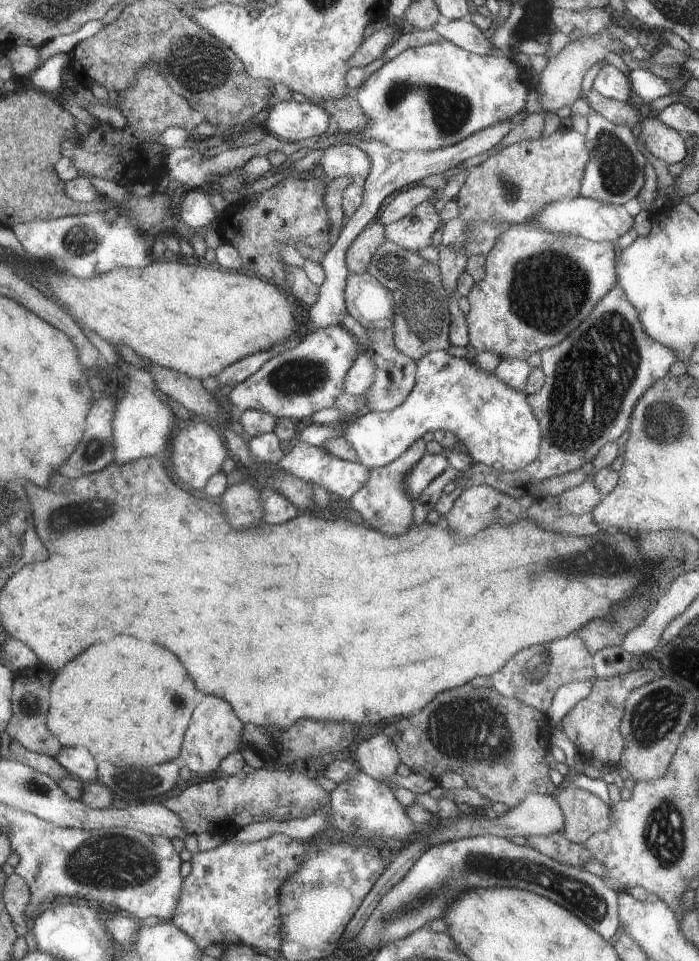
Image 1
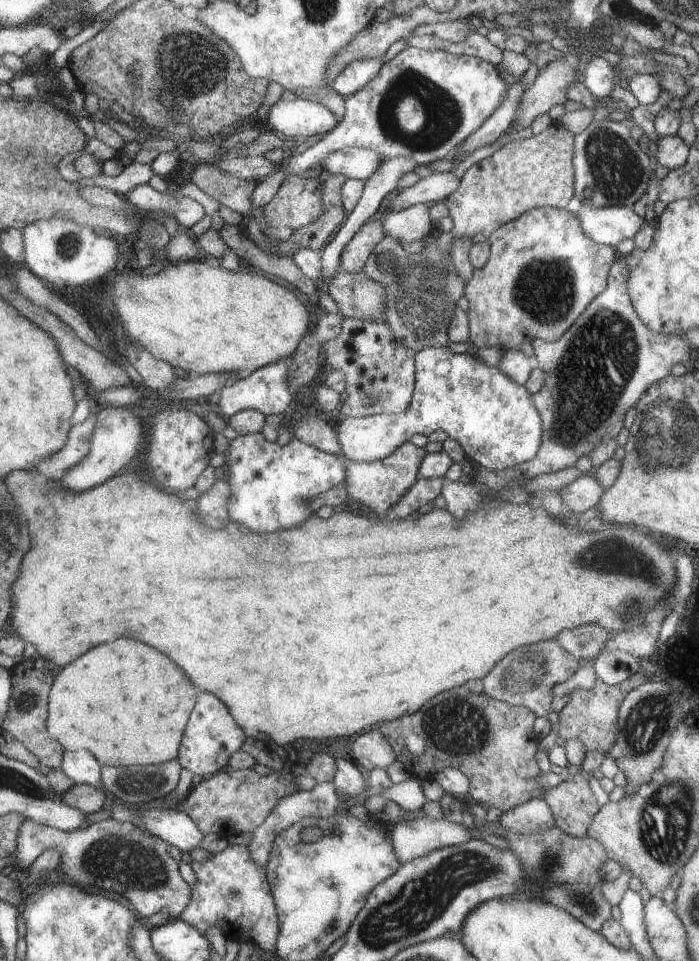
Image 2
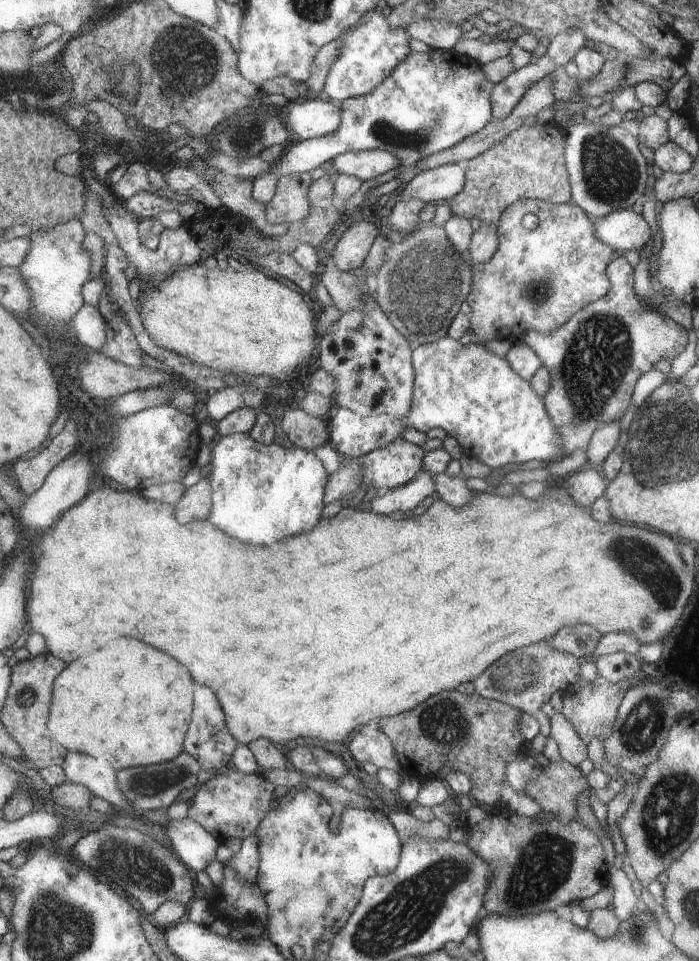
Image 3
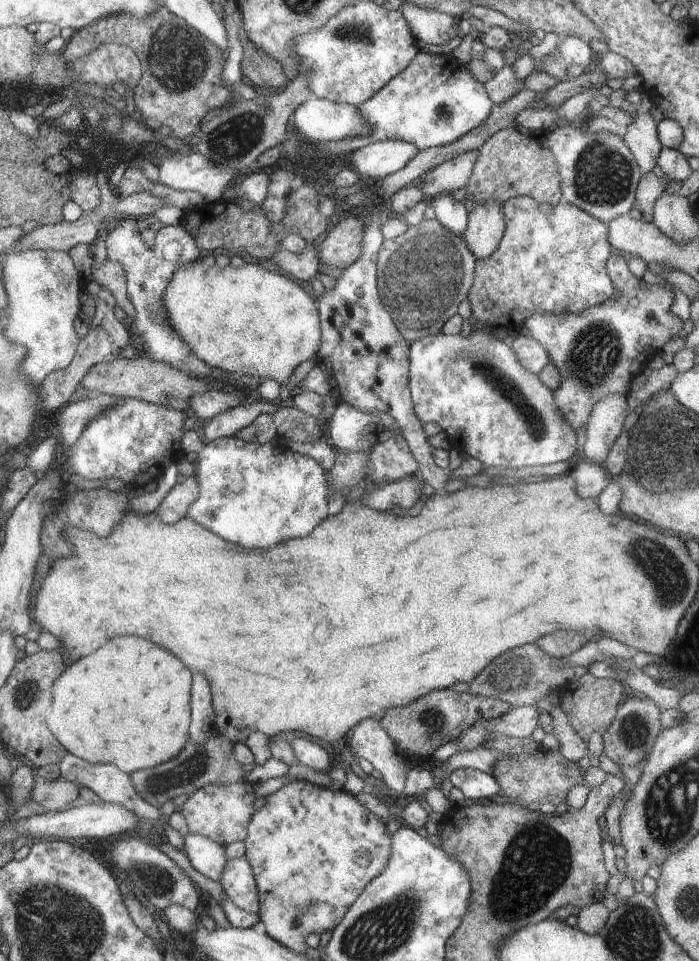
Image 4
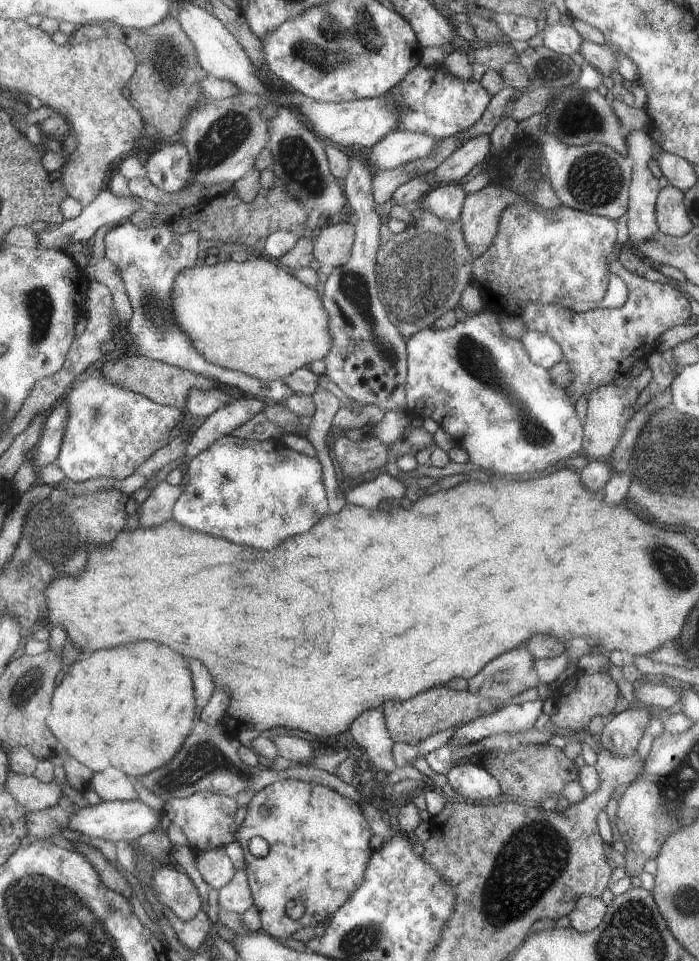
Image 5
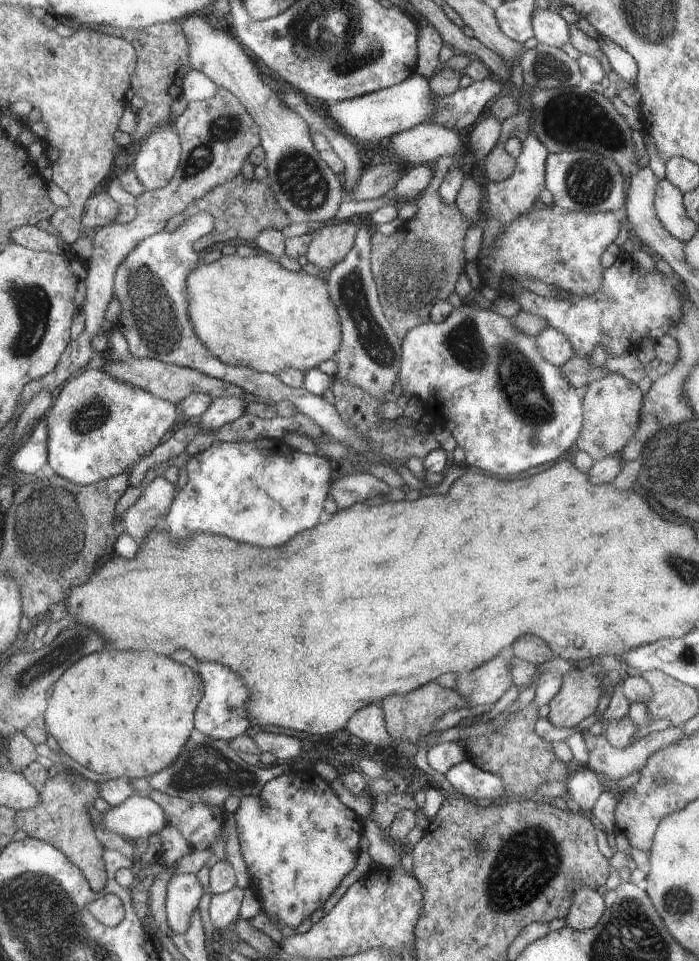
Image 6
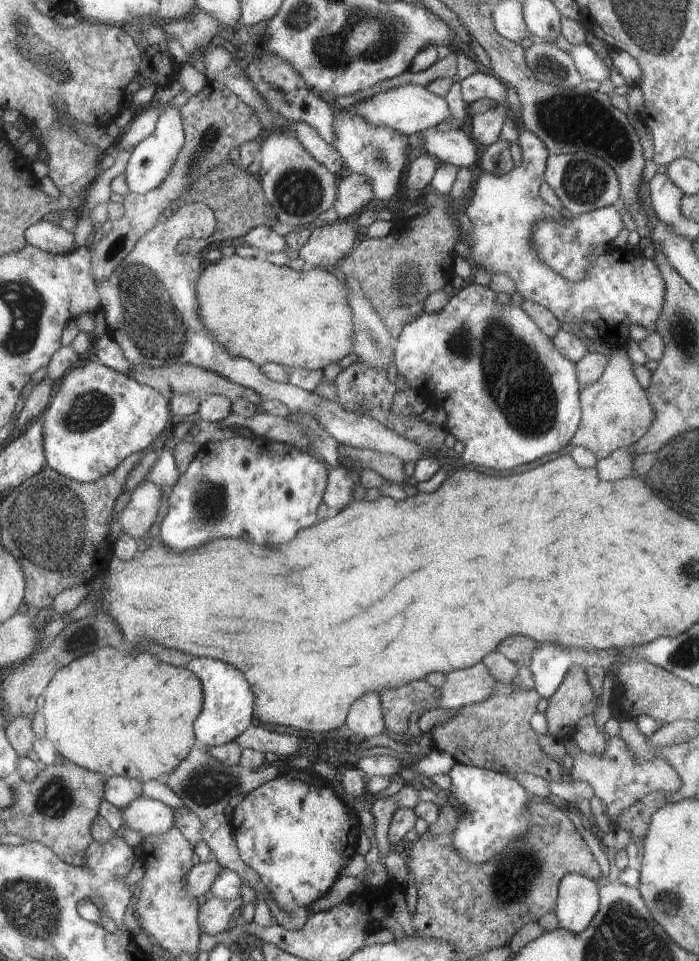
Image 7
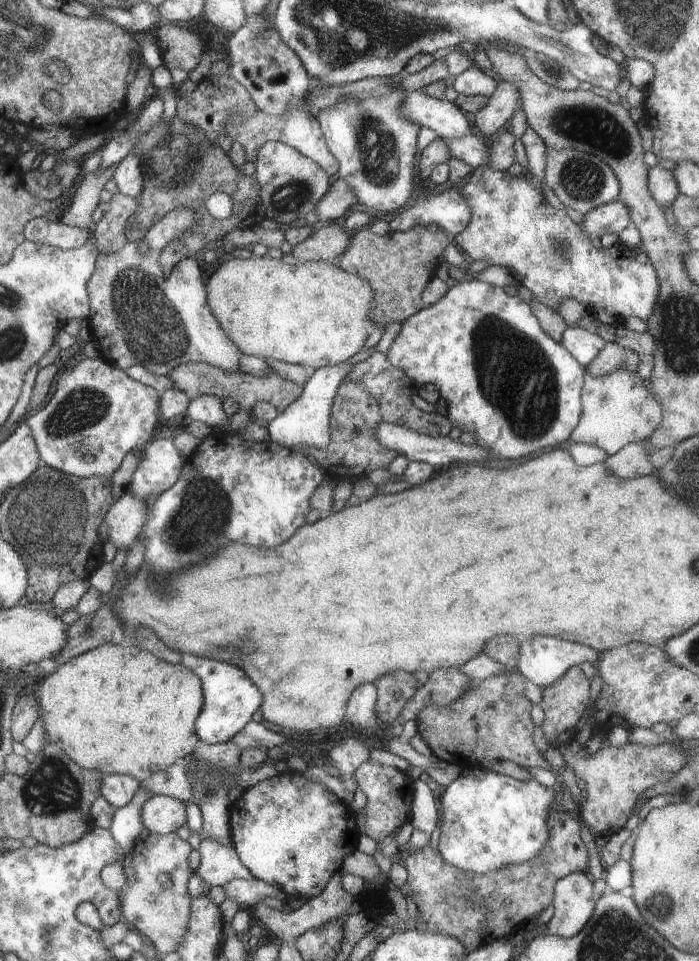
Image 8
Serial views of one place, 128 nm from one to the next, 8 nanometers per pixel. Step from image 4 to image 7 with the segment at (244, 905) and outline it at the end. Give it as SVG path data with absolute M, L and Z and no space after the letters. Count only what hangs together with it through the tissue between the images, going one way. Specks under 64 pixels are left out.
M242 896L234 900L213 897L200 906L200 930L204 934L215 935L226 931L232 914L242 906Z

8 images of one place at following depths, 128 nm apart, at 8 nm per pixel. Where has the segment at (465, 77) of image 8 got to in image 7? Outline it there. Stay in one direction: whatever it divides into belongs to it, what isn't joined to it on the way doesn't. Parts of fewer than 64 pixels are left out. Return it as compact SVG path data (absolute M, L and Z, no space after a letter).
M477 71L460 81L460 85L462 85L462 95L466 106L486 98L496 104L499 103L510 108L507 100L508 86L502 80L497 80L493 74Z

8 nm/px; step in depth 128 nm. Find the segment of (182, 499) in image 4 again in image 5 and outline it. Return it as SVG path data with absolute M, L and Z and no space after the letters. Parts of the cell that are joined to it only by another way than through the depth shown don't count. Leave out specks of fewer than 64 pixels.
M157 480L150 496L138 508L139 526L158 526L172 521L174 504L184 492L184 486L171 485L166 481Z

